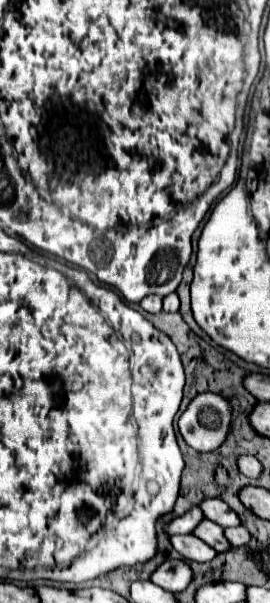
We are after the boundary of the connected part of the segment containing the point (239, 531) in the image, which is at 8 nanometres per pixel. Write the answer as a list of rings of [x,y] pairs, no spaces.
[[[236,526],[236,528],[224,528],[224,536],[228,538],[228,542],[232,546],[244,546],[250,538],[248,530],[244,530],[244,526]]]

